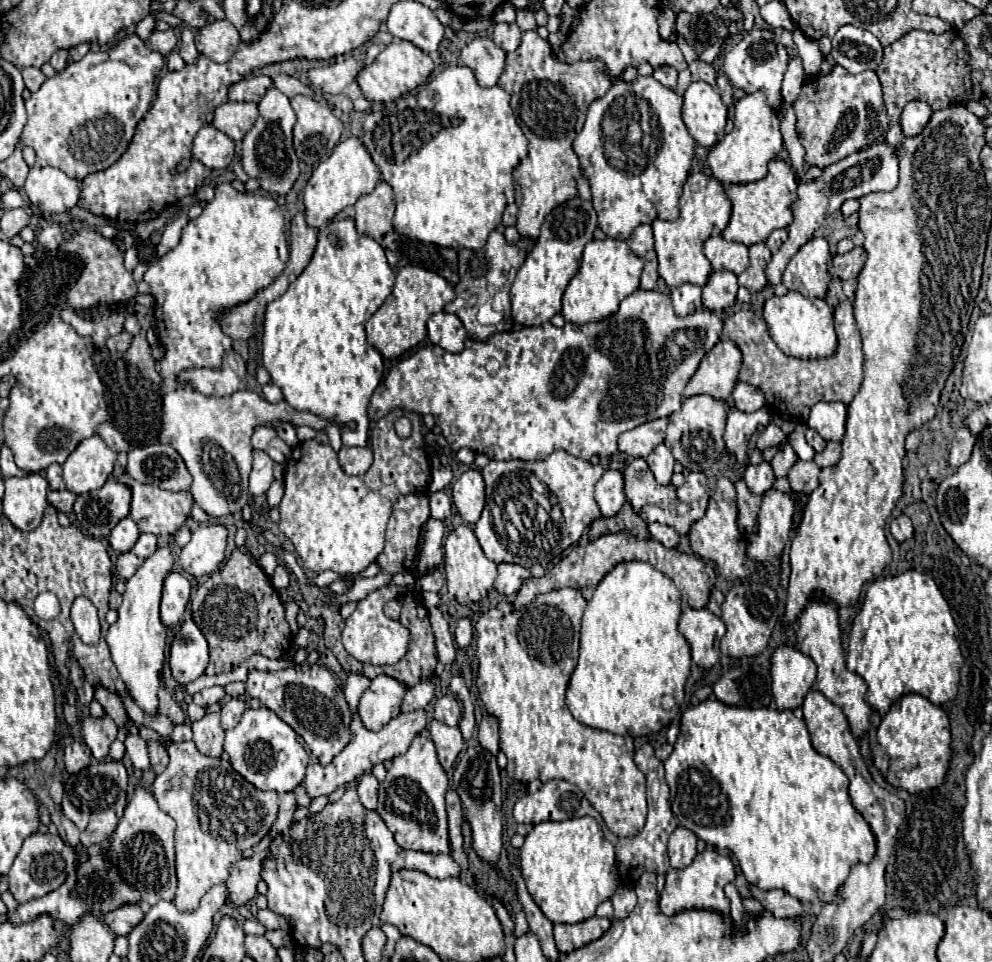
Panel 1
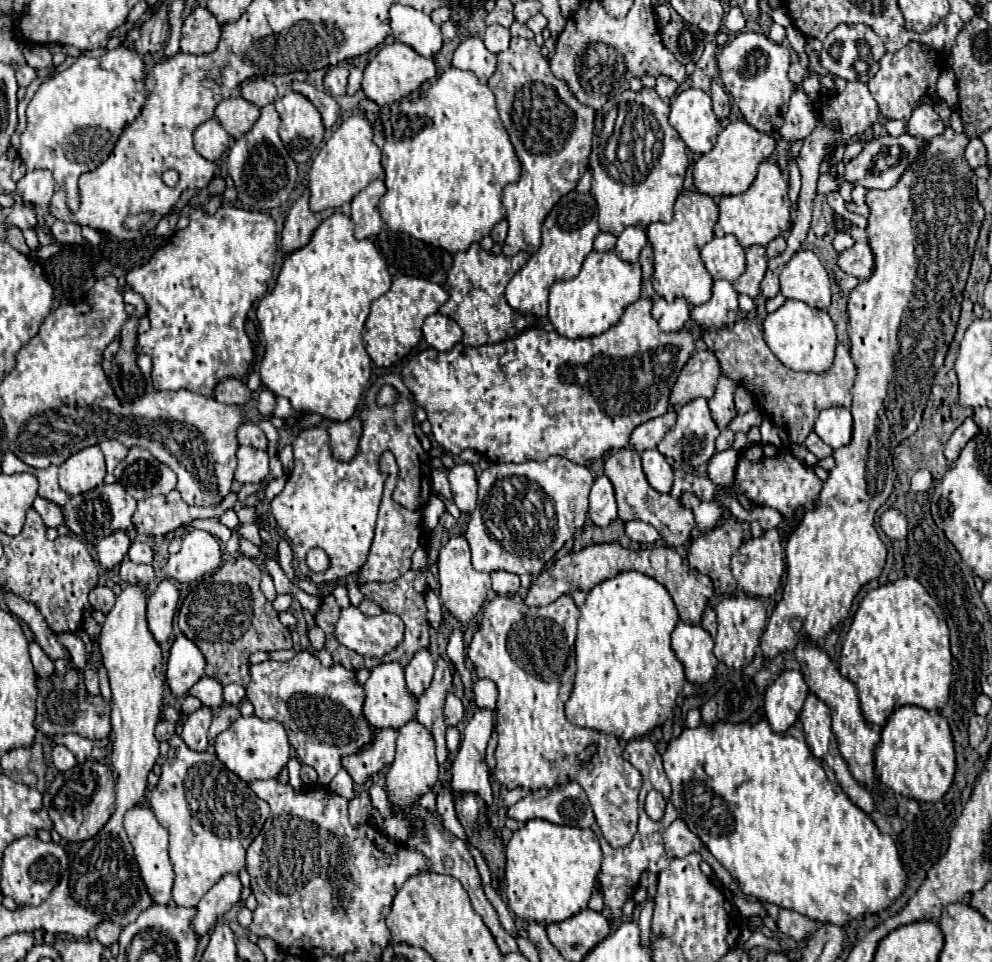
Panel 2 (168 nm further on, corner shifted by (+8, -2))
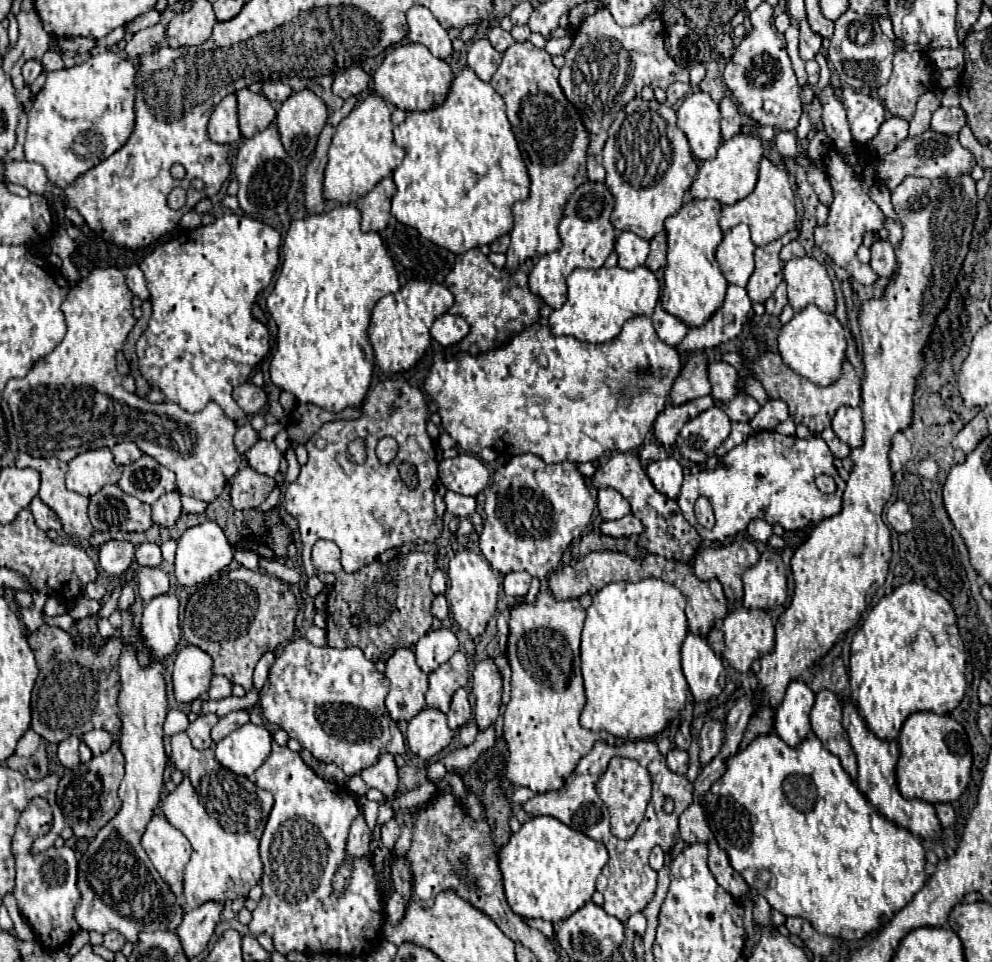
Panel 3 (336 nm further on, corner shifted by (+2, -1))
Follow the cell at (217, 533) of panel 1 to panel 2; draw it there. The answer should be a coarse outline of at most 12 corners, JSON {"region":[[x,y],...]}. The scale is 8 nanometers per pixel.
{"region":[[200,529],[182,539],[168,557],[166,573],[190,583],[216,571],[218,541]]}

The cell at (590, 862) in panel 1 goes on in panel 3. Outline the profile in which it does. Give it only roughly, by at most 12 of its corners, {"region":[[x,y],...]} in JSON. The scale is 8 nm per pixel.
{"region":[[550,816],[500,848],[514,914],[566,920],[608,850]]}

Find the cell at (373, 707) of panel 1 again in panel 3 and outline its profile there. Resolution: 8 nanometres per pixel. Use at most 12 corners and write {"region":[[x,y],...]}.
{"region":[[410,648],[388,658],[388,716],[396,722],[426,706],[428,676]]}

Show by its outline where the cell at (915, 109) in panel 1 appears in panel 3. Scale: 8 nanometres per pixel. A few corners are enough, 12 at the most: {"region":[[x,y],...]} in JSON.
{"region":[[938,108],[930,128],[956,134],[966,124],[962,108]]}

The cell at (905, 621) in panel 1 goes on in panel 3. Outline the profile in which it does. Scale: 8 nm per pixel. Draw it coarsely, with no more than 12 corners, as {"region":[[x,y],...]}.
{"region":[[908,582],[882,596],[850,648],[870,732],[966,692],[952,606]]}

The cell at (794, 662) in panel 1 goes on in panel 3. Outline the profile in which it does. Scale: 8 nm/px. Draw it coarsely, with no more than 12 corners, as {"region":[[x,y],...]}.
{"region":[[792,680],[774,730],[790,746],[810,730],[814,692]]}

